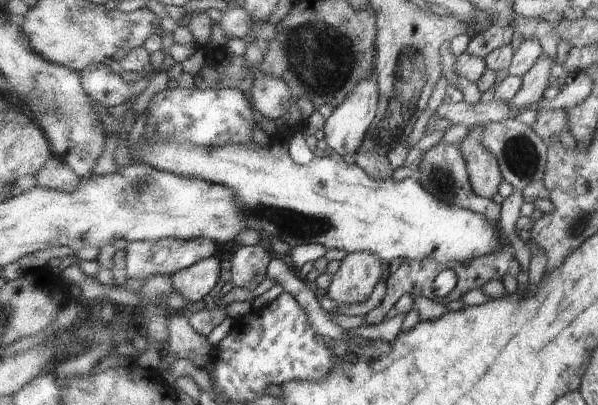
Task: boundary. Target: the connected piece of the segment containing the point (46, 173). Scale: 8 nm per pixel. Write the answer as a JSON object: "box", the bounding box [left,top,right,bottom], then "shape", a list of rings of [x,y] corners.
{"box":[35,158,80,193],"shape":[[[53,158],[35,174],[36,186],[71,193],[77,189],[80,177],[64,162]]]}

